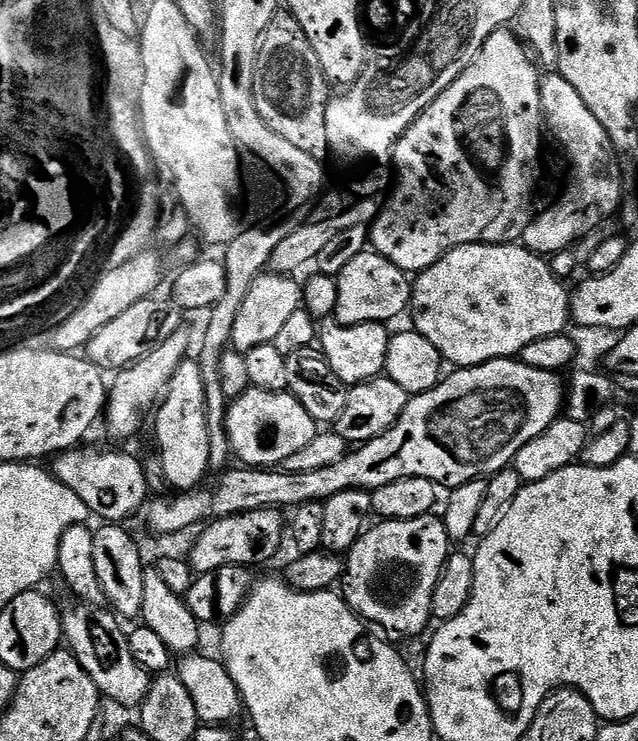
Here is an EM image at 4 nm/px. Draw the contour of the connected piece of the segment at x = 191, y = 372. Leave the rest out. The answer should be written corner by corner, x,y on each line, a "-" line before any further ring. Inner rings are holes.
189,358
178,366
174,378
168,383
168,391
164,393
155,409
156,416
156,444
162,458
163,469
169,485
176,490
198,488
205,483
204,475
209,475
210,438
207,436
207,404
206,390
203,388
202,371
197,361

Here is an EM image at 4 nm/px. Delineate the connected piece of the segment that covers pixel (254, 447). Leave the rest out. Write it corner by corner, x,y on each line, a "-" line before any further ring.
249,387
237,400
227,405
227,430
231,455
241,465
271,469
283,465
290,454
310,446
318,431
316,419
291,392
267,392

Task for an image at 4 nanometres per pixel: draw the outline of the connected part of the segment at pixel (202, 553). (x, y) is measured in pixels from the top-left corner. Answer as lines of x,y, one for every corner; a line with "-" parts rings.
275,508
240,512
236,516
221,516
207,525
202,538
193,546
191,569
193,573
199,574
231,564
264,564
279,550
283,540
286,540
286,520

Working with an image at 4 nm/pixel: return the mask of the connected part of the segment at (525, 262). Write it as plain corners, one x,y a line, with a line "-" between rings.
519,243
460,244
415,277
410,308
416,311
415,331
434,342
447,363
449,360
456,368
473,368
487,360
519,357
530,342
561,335
570,324
570,292
564,288
565,281
553,274
544,256

